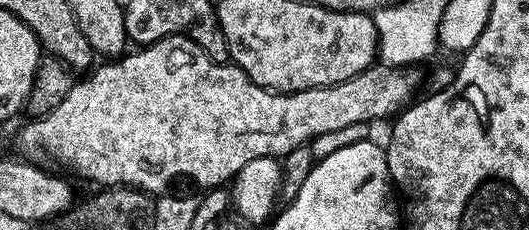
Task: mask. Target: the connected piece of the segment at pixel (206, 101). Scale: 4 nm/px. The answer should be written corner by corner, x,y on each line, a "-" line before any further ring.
169,34
167,38
156,40
151,46
144,46
135,49
135,51
135,54
126,52
117,60
107,61
110,62
107,66
100,67
98,71
95,69
93,73
86,76
91,76
91,78
86,78
83,82
82,79
75,81
74,87
68,92
68,96
64,96
64,100
60,100
60,104
56,104
56,108
52,108
52,112
48,112
42,118
27,121
27,126
18,134
19,144
24,149
31,150
34,154
47,154
48,157
55,158
56,161
63,162
66,166
72,166
74,169
79,170
84,177
91,178
94,182
102,182
98,184
103,187
133,186
147,192
155,192
154,190
162,192
169,187
166,185
173,178
191,178
196,185
202,186
201,188
222,188
238,175
240,168
244,168
244,164
248,164
248,160
285,156
288,152
292,152
292,148
300,148
313,143
315,138
324,136
324,132
337,132
339,128
349,128
351,124
360,124
361,122
374,124
377,118
388,117
387,119
389,119
411,105
412,99
419,93
419,91
417,92
418,74
416,72
418,70
405,66
375,64
368,67
364,72
360,72
348,80
340,80
336,84
284,94
277,90
268,90
265,86
256,84
239,66
230,62
212,60
209,49
203,43
196,42
193,38
187,38
185,34

